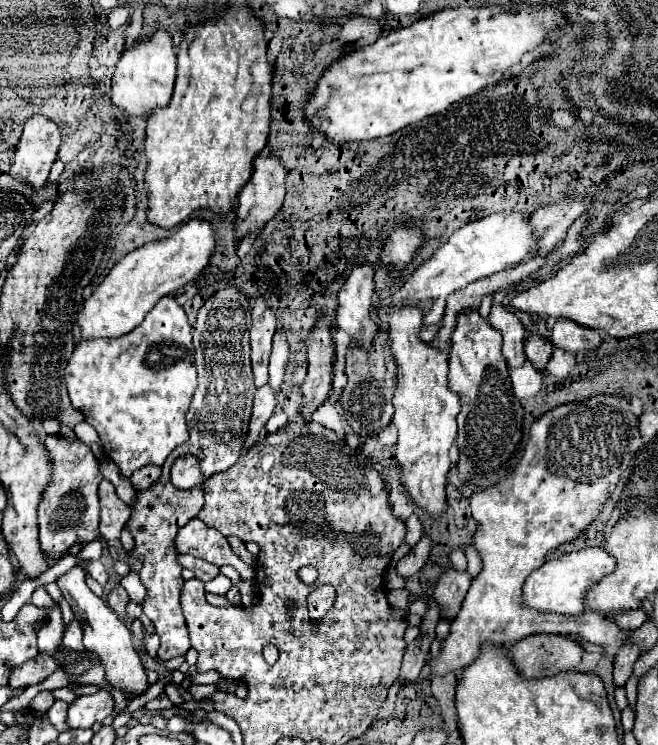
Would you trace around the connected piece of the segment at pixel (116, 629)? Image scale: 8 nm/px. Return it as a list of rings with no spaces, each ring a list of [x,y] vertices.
[[[70,569],[64,577],[58,579],[58,587],[64,593],[64,599],[70,603],[72,611],[82,617],[82,629],[84,629],[84,647],[86,651],[98,653],[102,659],[102,665],[106,669],[106,679],[112,687],[120,691],[128,691],[132,695],[144,695],[150,689],[146,671],[140,663],[140,657],[132,645],[132,633],[130,629],[120,621],[120,617],[100,599],[96,597],[90,587],[86,585],[86,573],[84,569]]]

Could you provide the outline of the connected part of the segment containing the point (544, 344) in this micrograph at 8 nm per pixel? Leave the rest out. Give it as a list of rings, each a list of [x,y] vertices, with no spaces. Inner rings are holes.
[[[532,335],[526,341],[526,357],[530,359],[530,363],[534,365],[534,369],[544,371],[550,357],[552,357],[552,343],[540,335]]]

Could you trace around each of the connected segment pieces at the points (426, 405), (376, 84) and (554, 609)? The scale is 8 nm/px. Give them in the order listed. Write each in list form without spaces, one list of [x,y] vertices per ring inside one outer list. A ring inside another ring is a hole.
[[[388,307],[388,313],[382,315],[382,309],[378,311],[380,319],[388,323],[388,339],[390,339],[390,351],[396,361],[396,373],[398,373],[398,385],[394,393],[394,419],[392,423],[398,429],[398,443],[396,443],[396,461],[400,465],[398,481],[400,485],[410,493],[412,501],[422,507],[430,517],[438,519],[446,511],[446,475],[450,471],[450,449],[456,439],[456,415],[460,411],[458,395],[450,391],[448,387],[448,353],[432,349],[428,343],[422,343],[418,339],[420,327],[422,327],[422,311],[416,307]]]
[[[484,5],[484,7],[458,7],[458,9],[444,9],[444,11],[438,11],[430,17],[424,17],[424,19],[418,19],[416,23],[408,25],[408,27],[402,27],[402,29],[396,29],[396,31],[390,31],[386,37],[380,35],[372,45],[366,45],[366,47],[360,47],[360,49],[354,49],[352,53],[344,55],[342,59],[336,59],[330,67],[324,69],[324,73],[320,75],[318,83],[316,83],[316,89],[312,91],[312,97],[308,99],[308,103],[304,105],[304,119],[308,119],[308,123],[312,125],[314,131],[322,131],[324,137],[334,143],[334,145],[346,145],[346,143],[352,143],[352,141],[372,141],[372,139],[378,139],[378,137],[384,137],[384,135],[392,135],[424,117],[430,117],[434,113],[440,113],[444,109],[448,109],[452,103],[464,99],[464,97],[470,97],[474,95],[478,89],[486,87],[486,85],[494,85],[502,79],[504,71],[516,63],[520,63],[520,57],[528,51],[534,51],[536,47],[540,47],[544,41],[546,41],[546,33],[548,29],[554,29],[562,23],[562,15],[558,13],[558,9],[554,7],[522,7],[522,9],[502,9],[498,5]]]
[[[586,547],[574,553],[564,553],[560,559],[546,561],[542,567],[532,571],[522,587],[522,605],[540,613],[558,613],[558,615],[580,615],[584,611],[582,595],[584,591],[600,581],[604,575],[612,573],[616,567],[614,557],[598,547]]]

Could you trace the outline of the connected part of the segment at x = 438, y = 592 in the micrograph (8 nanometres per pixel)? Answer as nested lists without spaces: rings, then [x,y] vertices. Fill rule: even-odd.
[[[448,567],[448,571],[438,579],[438,583],[432,591],[432,599],[438,603],[440,617],[444,621],[452,621],[456,617],[456,613],[460,611],[460,605],[466,597],[470,581],[472,581],[472,577],[468,575],[468,571],[460,573],[452,567]]]

